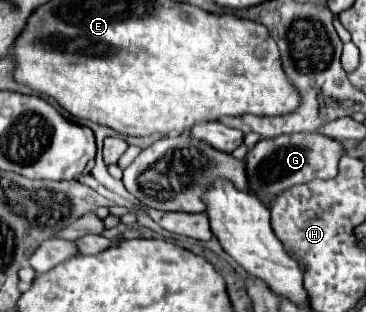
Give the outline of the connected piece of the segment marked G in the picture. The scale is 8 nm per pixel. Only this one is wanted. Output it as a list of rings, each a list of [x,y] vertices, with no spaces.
[[[291,133],[273,139],[261,139],[247,155],[247,175],[251,189],[267,201],[267,197],[285,191],[287,187],[307,183],[311,179],[333,179],[339,159],[347,155],[341,141],[321,133]]]

